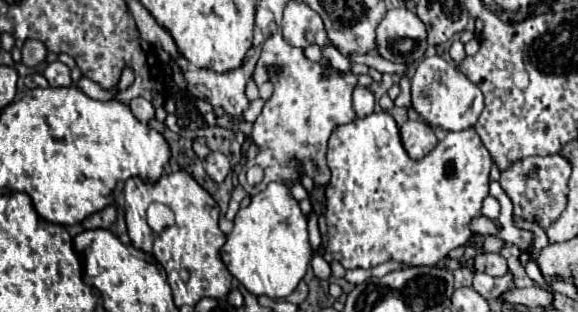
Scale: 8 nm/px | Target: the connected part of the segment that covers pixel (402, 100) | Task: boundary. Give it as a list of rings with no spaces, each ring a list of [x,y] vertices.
[[[402,75],[402,79],[400,79],[398,85],[400,85],[400,95],[396,97],[394,105],[396,107],[410,107],[410,85],[408,85],[408,77]]]

